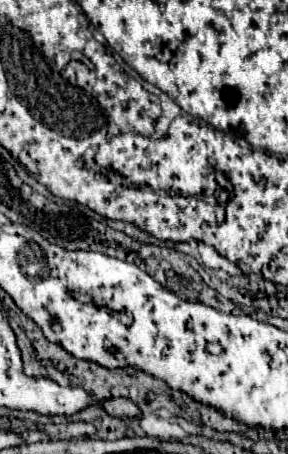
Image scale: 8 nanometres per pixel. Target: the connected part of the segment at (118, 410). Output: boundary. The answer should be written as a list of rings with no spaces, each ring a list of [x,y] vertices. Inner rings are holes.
[[[110,398],[110,400],[104,402],[104,408],[110,416],[118,416],[118,418],[136,416],[140,412],[138,406],[132,400],[126,400],[126,398]]]

